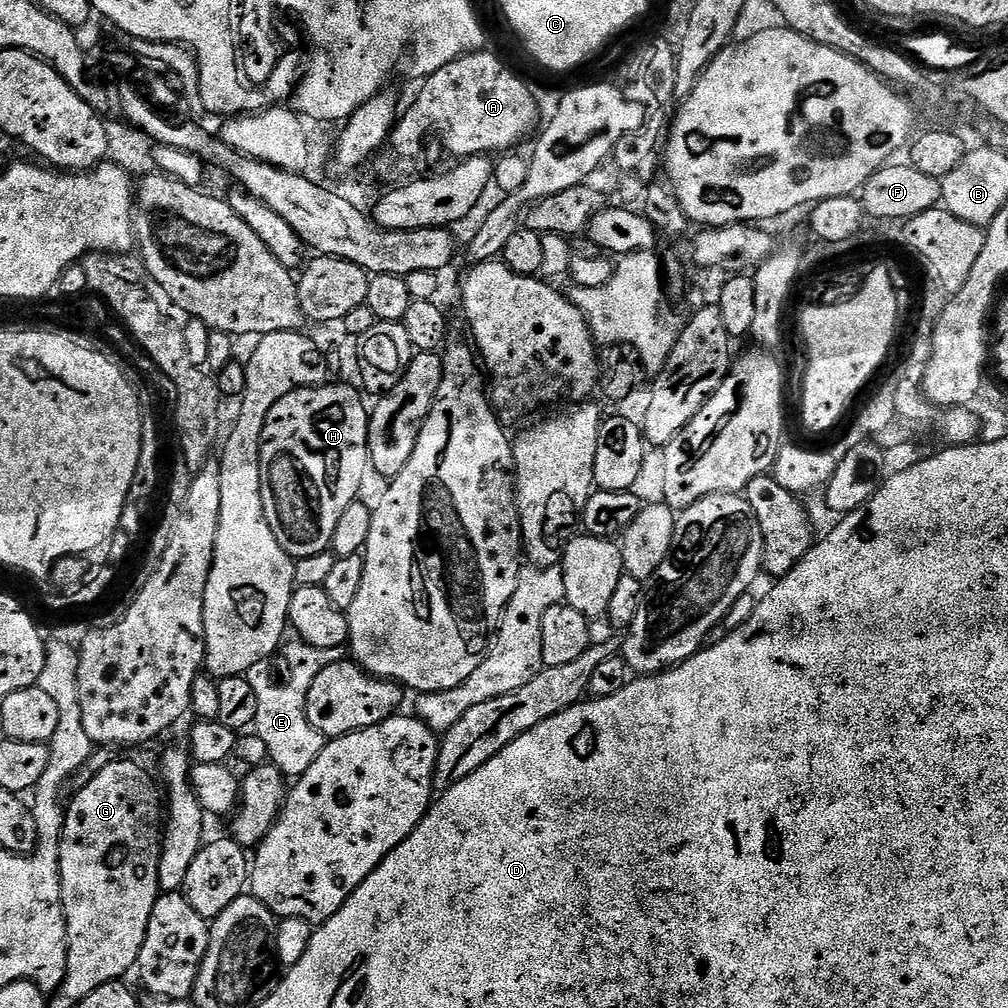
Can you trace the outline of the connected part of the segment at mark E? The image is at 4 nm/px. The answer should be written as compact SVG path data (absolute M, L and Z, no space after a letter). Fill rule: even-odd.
M303 642L295 643L283 647L284 656L282 660L275 662L275 671L270 671L267 663L261 662L251 665L246 672L258 697L253 733L262 738L267 746L269 759L288 778L303 776L326 743L326 738L310 726L305 714L304 696L308 694L314 678L326 666L343 660L346 656L344 648L320 648Z

